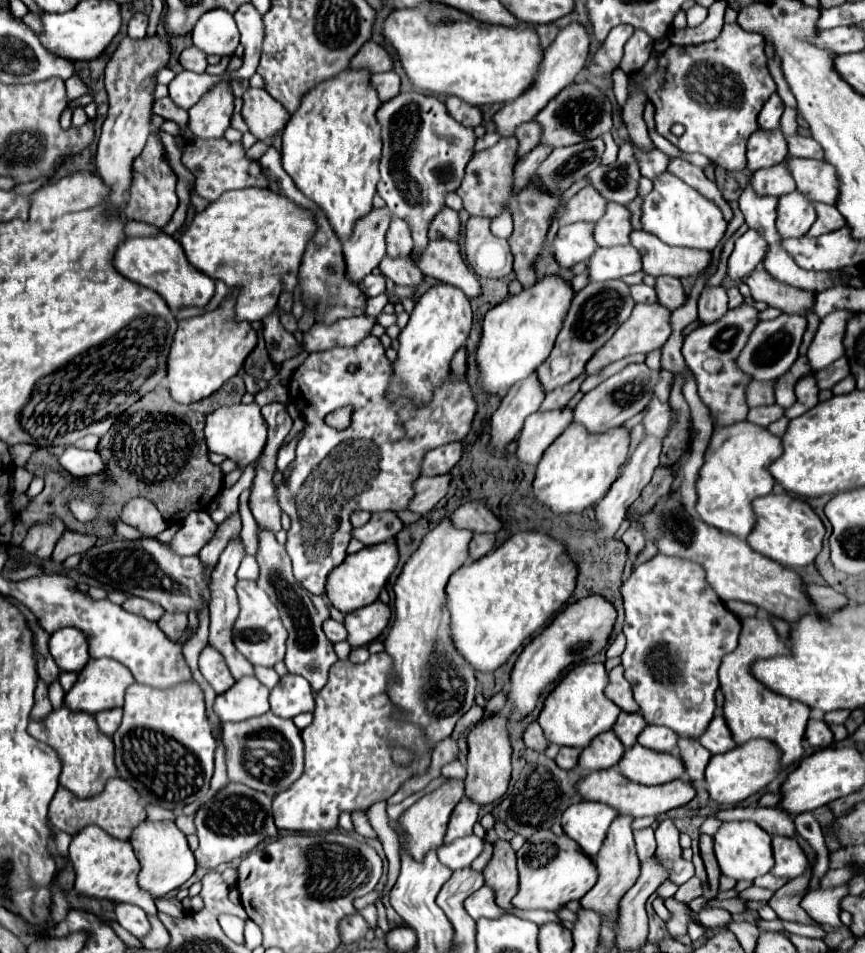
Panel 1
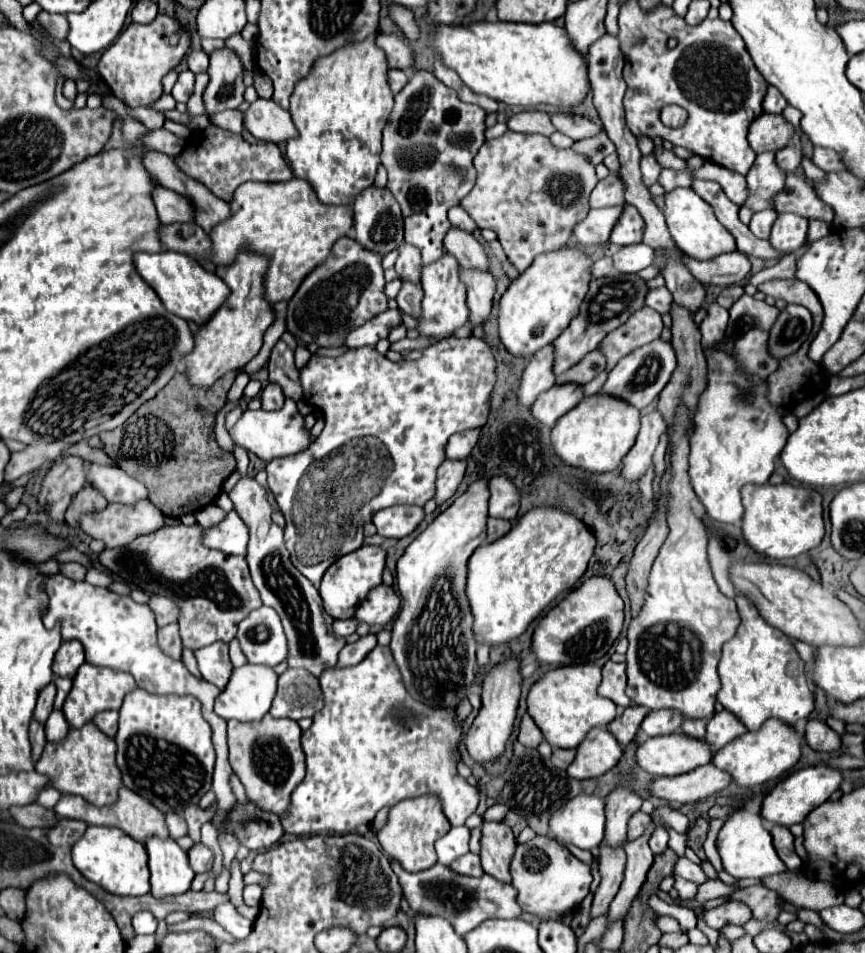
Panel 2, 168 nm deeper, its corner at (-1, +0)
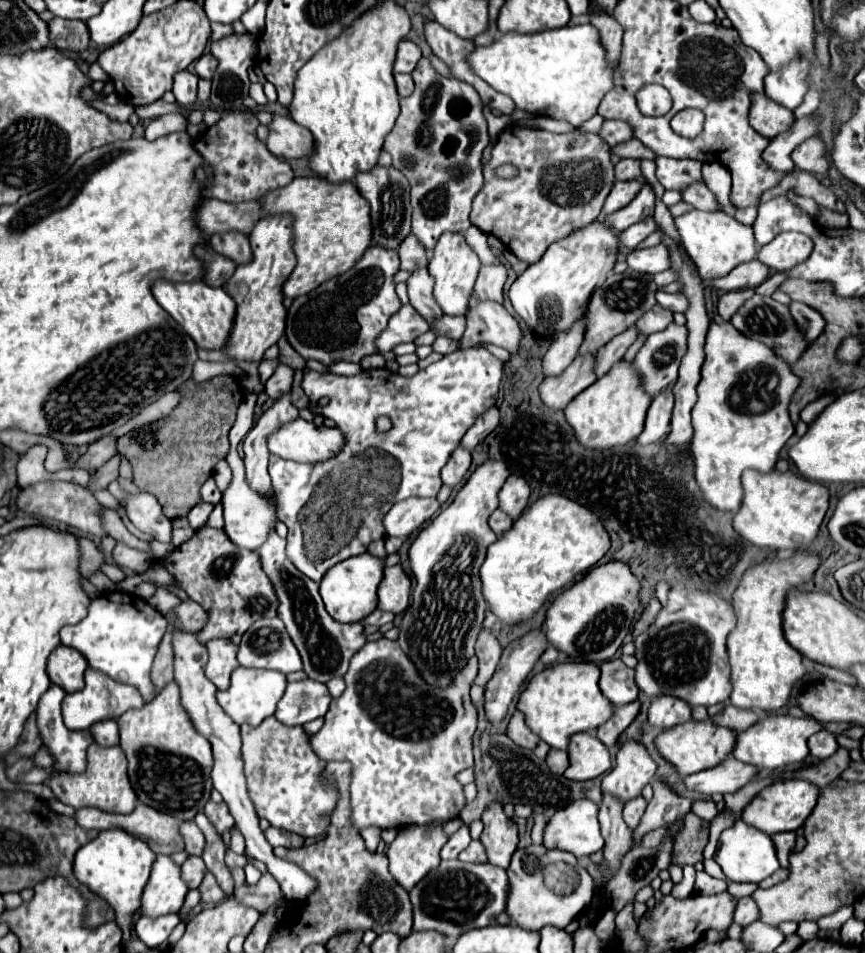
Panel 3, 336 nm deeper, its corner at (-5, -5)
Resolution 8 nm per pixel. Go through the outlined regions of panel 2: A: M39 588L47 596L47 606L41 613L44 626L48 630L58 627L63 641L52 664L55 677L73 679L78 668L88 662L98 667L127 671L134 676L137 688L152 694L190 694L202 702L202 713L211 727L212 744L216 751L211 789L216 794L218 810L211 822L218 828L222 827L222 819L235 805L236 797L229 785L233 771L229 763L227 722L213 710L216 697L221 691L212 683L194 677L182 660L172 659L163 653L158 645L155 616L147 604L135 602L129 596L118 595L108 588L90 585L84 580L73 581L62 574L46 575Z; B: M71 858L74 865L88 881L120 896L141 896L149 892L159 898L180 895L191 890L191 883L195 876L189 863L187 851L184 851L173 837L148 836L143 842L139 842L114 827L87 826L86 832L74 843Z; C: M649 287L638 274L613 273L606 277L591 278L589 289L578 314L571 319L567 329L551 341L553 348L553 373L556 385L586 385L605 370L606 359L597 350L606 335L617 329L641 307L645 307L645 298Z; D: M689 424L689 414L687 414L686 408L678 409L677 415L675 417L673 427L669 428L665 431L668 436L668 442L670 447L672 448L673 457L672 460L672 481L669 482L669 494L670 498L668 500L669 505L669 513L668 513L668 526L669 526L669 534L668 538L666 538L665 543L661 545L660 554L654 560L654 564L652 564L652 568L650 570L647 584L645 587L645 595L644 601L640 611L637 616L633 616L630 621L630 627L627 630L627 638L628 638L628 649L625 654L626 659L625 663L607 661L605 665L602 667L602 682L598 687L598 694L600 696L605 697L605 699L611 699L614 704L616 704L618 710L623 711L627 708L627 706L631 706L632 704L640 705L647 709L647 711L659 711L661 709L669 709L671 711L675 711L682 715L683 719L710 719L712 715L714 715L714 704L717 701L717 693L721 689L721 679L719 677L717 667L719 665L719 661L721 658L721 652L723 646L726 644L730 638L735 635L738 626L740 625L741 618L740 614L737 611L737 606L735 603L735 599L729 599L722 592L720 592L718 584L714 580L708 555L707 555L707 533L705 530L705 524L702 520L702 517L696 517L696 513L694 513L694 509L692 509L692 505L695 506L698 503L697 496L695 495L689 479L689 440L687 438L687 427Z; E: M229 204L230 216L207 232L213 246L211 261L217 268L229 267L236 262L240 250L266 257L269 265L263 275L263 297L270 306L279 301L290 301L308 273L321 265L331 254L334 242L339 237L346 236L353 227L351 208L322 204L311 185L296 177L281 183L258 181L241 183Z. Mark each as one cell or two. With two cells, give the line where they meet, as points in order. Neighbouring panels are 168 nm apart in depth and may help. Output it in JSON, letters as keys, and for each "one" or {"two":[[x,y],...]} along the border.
{"A":{"two":[[63,642],[75,638],[83,647],[85,661]]},"B":{"two":[[143,842],[147,856],[149,891]]},"C":{"two":[[596,350],[591,350],[569,369],[556,376]]},"D":{"two":[[625,663],[626,685],[624,692],[633,703]]},"E":"one"}

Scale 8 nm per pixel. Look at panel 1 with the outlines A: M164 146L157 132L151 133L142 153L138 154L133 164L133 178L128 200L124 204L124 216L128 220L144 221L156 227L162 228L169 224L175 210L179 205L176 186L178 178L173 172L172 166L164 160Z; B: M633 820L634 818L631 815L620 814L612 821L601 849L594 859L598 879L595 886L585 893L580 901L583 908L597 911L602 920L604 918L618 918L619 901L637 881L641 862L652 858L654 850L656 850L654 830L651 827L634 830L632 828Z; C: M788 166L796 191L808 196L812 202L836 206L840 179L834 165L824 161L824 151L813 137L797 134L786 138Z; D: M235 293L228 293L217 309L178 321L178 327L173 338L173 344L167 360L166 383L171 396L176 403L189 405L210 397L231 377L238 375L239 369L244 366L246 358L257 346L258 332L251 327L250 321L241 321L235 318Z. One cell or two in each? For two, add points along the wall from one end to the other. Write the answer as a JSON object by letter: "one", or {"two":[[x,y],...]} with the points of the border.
{"A":"one","B":{"two":[[634,830],[633,843],[635,852],[641,861]]},"C":{"two":[[789,156],[806,157],[823,160]]},"D":"one"}

